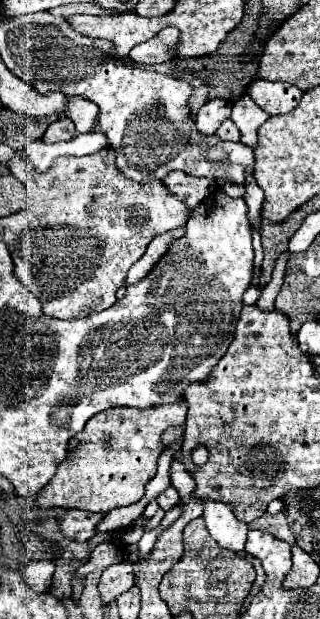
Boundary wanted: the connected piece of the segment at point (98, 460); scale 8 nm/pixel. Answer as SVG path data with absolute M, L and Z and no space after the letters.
M178 400L172 404L150 406L146 410L134 410L128 406L104 410L90 418L82 432L78 432L70 440L70 450L66 462L58 462L58 470L54 478L36 494L36 508L82 508L88 512L108 512L118 506L128 506L138 502L144 496L146 482L156 474L156 460L162 450L162 434L168 426L182 426L186 420L186 402Z

